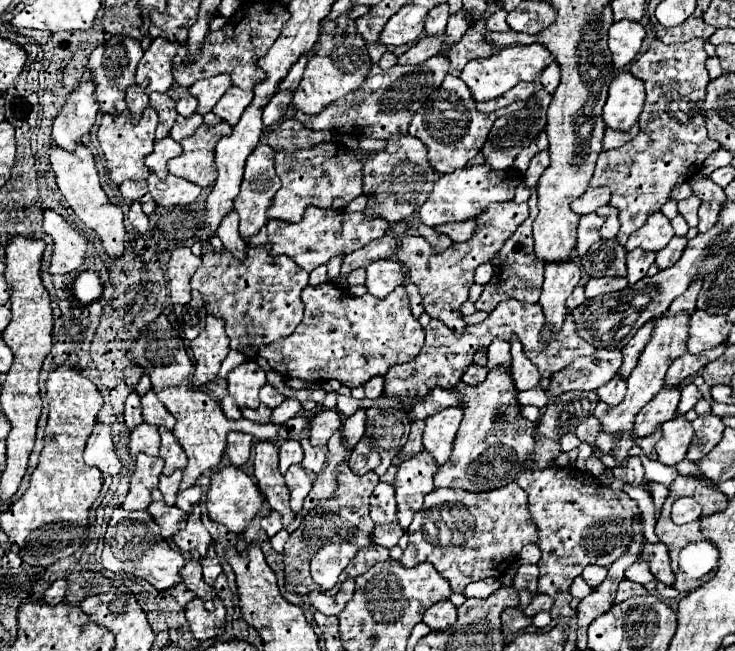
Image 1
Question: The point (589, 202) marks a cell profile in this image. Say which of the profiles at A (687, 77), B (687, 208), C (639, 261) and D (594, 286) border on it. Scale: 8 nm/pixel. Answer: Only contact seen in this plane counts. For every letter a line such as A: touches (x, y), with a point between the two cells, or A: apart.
A: touches (606, 187)
B: apart
C: apart
D: apart

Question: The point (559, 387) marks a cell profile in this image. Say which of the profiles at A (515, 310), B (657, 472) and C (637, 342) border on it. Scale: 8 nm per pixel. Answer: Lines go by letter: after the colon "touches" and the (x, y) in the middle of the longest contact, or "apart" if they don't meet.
A: touches (572, 361)
B: apart
C: touches (621, 361)

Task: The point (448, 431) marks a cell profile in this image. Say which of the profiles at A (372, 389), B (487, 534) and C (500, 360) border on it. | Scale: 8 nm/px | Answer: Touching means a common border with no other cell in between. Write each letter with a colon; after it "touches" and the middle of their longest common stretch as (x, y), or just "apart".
A: apart
B: apart
C: apart

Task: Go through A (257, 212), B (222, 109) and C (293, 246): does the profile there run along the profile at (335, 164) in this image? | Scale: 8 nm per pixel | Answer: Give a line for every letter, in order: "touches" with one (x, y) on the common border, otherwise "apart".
A: touches (278, 188)
B: apart
C: touches (302, 216)

